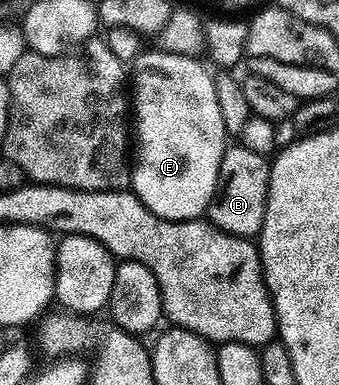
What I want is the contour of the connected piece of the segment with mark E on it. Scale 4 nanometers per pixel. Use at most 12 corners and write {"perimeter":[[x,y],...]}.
{"perimeter":[[196,57],[130,65],[130,189],[167,221],[208,212],[226,148]]}

